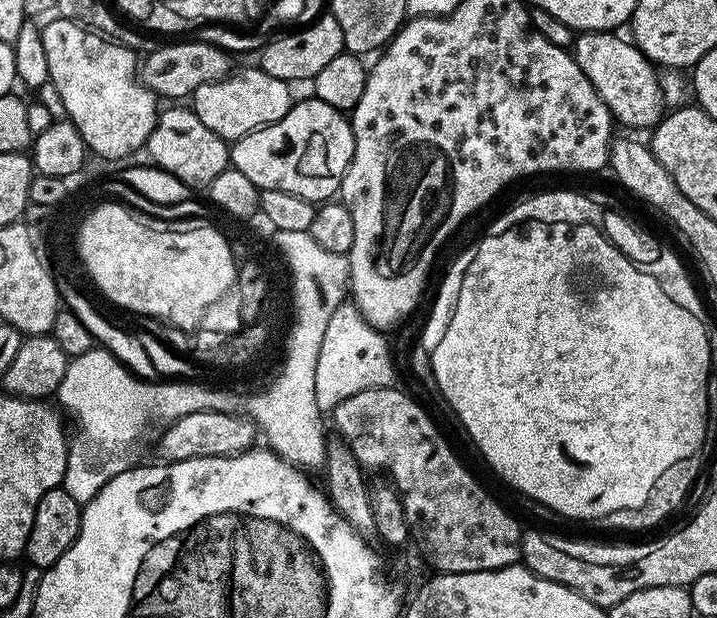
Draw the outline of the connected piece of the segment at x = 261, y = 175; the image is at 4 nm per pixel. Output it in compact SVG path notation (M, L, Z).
M309 98L309 100L297 99L292 107L288 109L286 118L282 118L273 124L265 124L264 127L248 132L241 140L235 141L230 148L230 164L231 167L238 169L242 174L246 174L246 178L250 178L250 182L254 182L257 188L263 190L286 190L286 194L298 194L298 198L306 198L313 202L328 202L333 199L340 191L340 180L346 174L346 170L352 161L354 154L354 134L349 117L343 112L339 112L334 106L326 106L326 102Z

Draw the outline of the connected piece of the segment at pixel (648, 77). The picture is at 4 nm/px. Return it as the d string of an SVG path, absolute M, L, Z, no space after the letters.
M612 30L606 32L580 32L574 40L576 61L582 70L582 74L586 74L586 78L590 78L594 90L598 90L602 102L606 102L606 106L612 111L612 119L617 125L625 124L628 128L651 130L660 123L662 113L666 108L664 94L660 90L660 76L654 69L652 61L647 60L636 49L636 45L632 43L631 39L624 37L623 40L622 37L616 35L620 34Z

